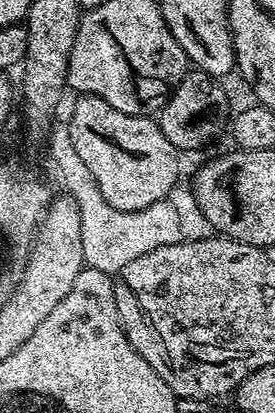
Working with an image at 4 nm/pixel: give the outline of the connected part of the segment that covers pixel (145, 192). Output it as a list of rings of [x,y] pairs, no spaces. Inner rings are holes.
[[[79,94],[74,103],[74,112],[68,118],[68,126],[72,133],[72,145],[76,153],[80,153],[80,161],[88,165],[88,173],[96,177],[96,185],[114,209],[121,211],[139,211],[153,203],[161,203],[167,198],[166,195],[174,187],[174,182],[178,179],[178,159],[180,153],[164,137],[157,122],[153,118],[145,115],[129,115],[120,113],[120,109],[112,109],[106,99],[99,95]]]

